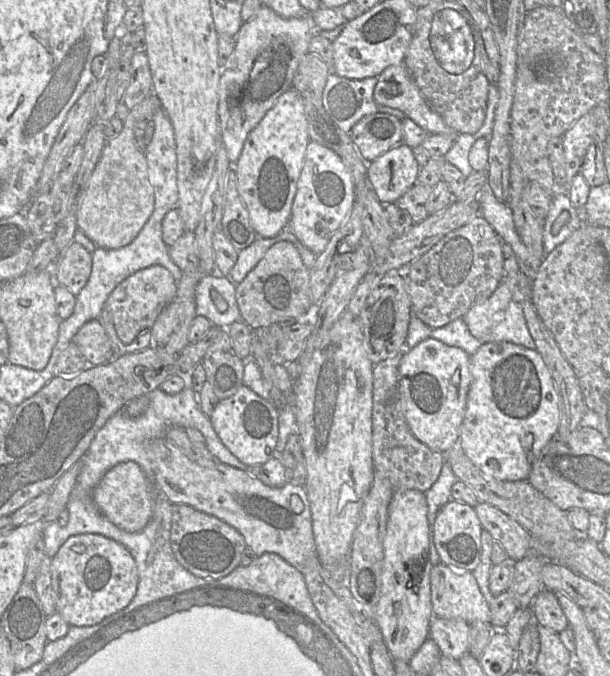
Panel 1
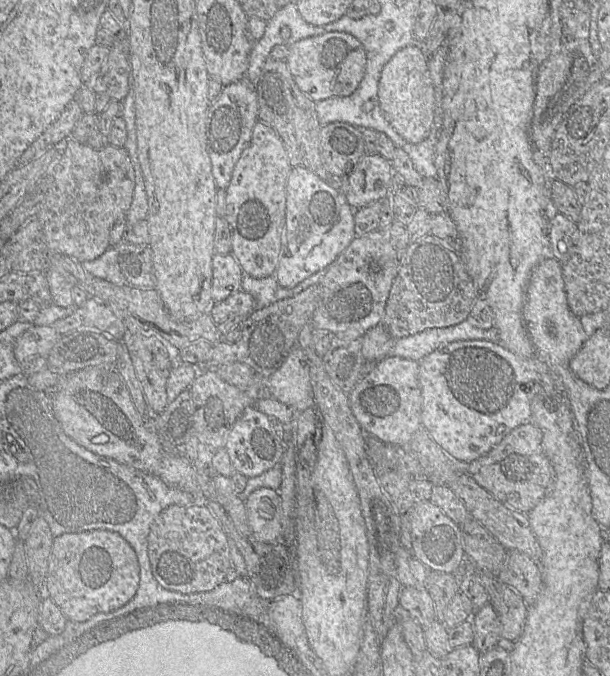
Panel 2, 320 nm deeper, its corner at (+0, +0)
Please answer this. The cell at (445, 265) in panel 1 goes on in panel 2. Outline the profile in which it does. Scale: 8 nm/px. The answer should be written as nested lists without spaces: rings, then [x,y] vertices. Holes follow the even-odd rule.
[[[431,233],[409,244],[399,271],[393,281],[381,324],[395,339],[422,332],[428,328],[442,328],[467,319],[478,291],[462,260],[461,252],[449,247]]]

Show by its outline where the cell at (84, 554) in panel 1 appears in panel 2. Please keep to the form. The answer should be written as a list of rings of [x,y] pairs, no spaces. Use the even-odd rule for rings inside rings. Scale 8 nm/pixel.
[[[96,529],[64,533],[54,538],[46,575],[48,596],[67,620],[83,622],[96,614],[122,607],[139,586],[139,563],[134,549],[117,532]]]

